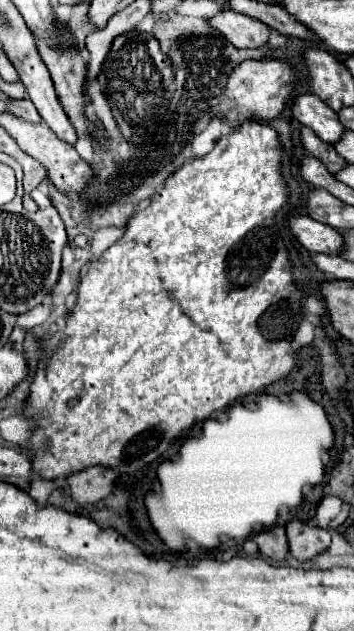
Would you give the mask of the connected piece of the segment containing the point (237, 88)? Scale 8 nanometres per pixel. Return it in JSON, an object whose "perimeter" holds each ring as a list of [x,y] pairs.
{"perimeter":[[[273,59],[243,61],[229,75],[225,89],[217,97],[211,97],[207,101],[209,105],[207,113],[211,117],[223,117],[231,129],[239,127],[247,119],[267,119],[267,121],[275,119],[283,111],[291,95],[291,89],[285,87],[293,85],[293,81],[295,81],[295,71],[291,69],[289,63],[273,61]]]}

